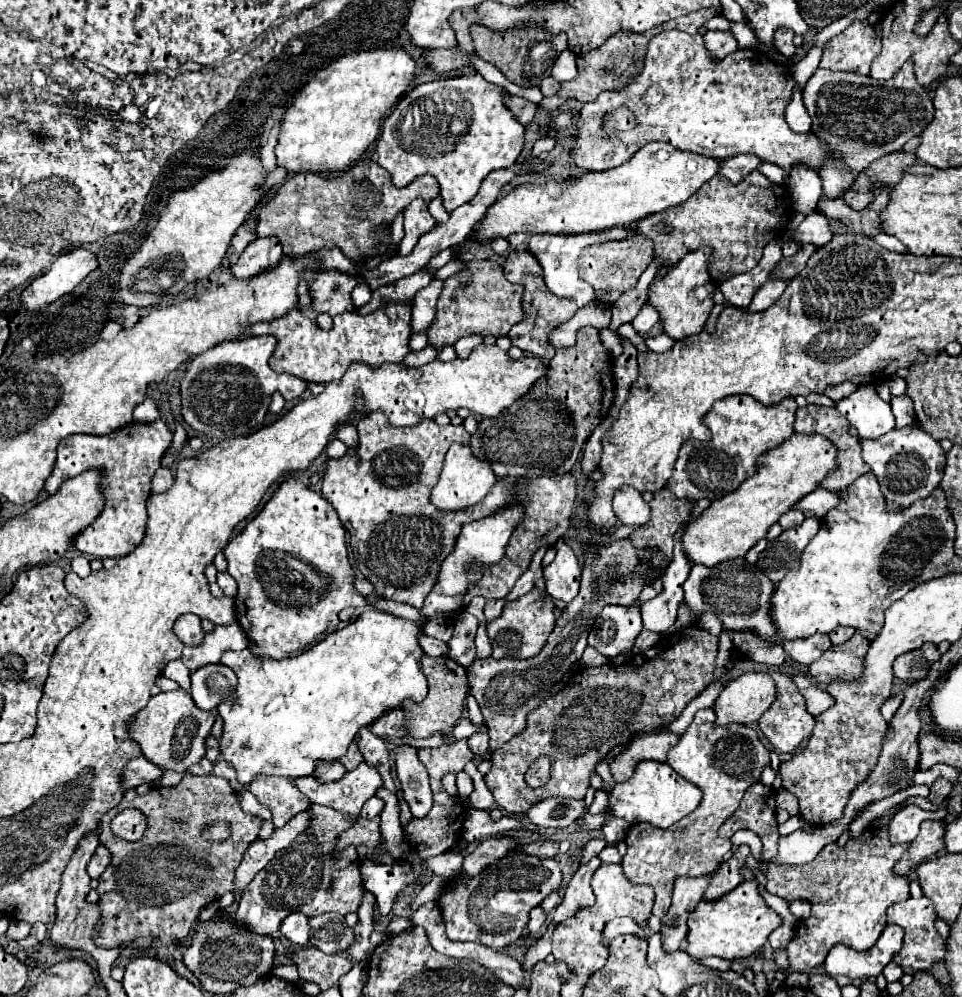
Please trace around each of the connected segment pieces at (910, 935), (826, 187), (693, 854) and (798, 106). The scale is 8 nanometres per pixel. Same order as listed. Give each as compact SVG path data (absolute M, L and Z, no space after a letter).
M926 897L920 899L906 899L902 903L894 903L888 909L888 925L898 925L904 929L904 943L902 949L892 957L894 963L898 963L904 973L916 975L918 971L926 971L928 967L932 967L934 963L942 961L946 955L946 943L942 941L942 937L938 935L938 931L934 929L934 907Z
M828 163L820 169L822 193L826 197L836 197L852 185L852 173L844 173L844 171L838 171L838 169L840 167L834 167L834 163Z
M702 709L694 715L690 727L678 739L678 743L670 749L668 763L678 775L696 783L704 797L694 813L668 829L658 829L650 823L638 823L628 829L628 853L622 859L622 869L630 881L654 887L656 899L652 913L656 917L664 917L668 913L672 901L672 883L678 875L698 877L712 873L722 855L732 849L728 839L718 837L718 829L738 809L744 791L760 779L760 773L764 765L770 763L770 757L768 749L758 739L756 729L738 723L714 727L714 711Z
M798 83L794 85L792 99L786 105L786 123L796 133L808 133L810 131L810 117L806 113L806 105L802 105L802 91L800 91Z

